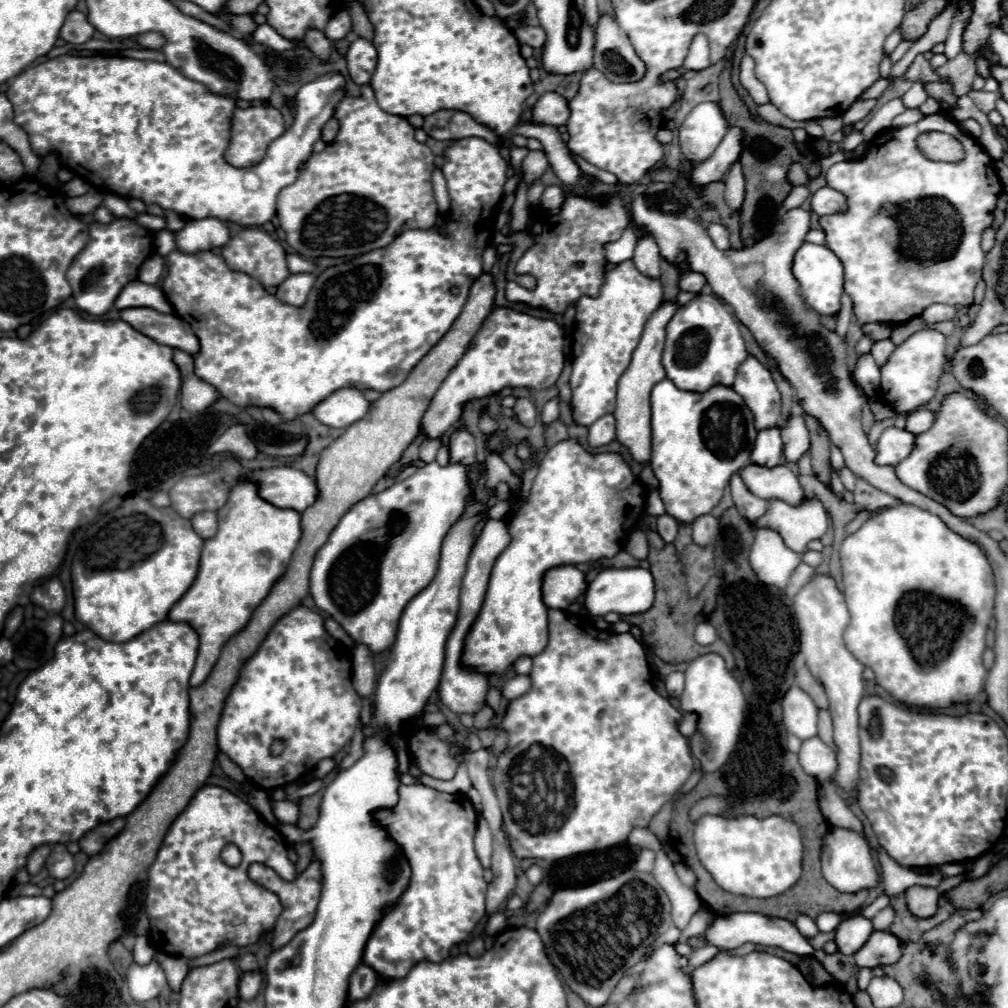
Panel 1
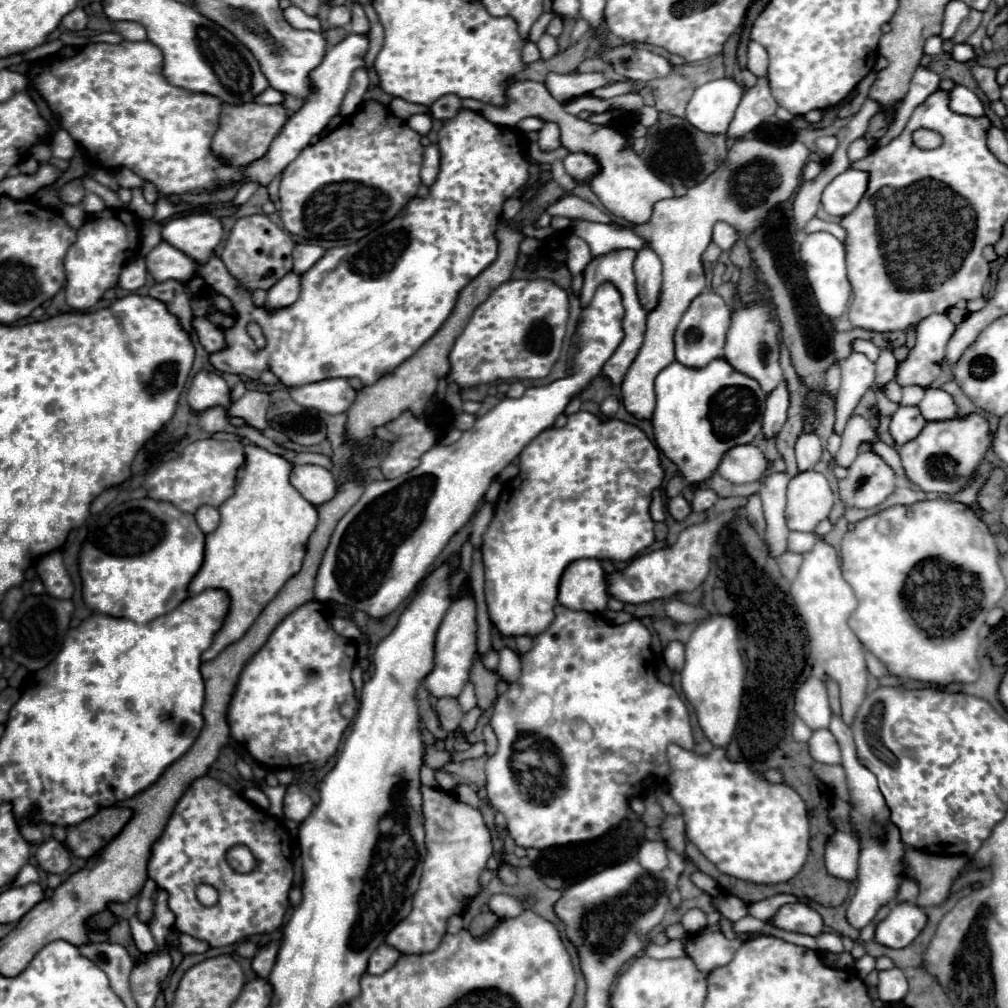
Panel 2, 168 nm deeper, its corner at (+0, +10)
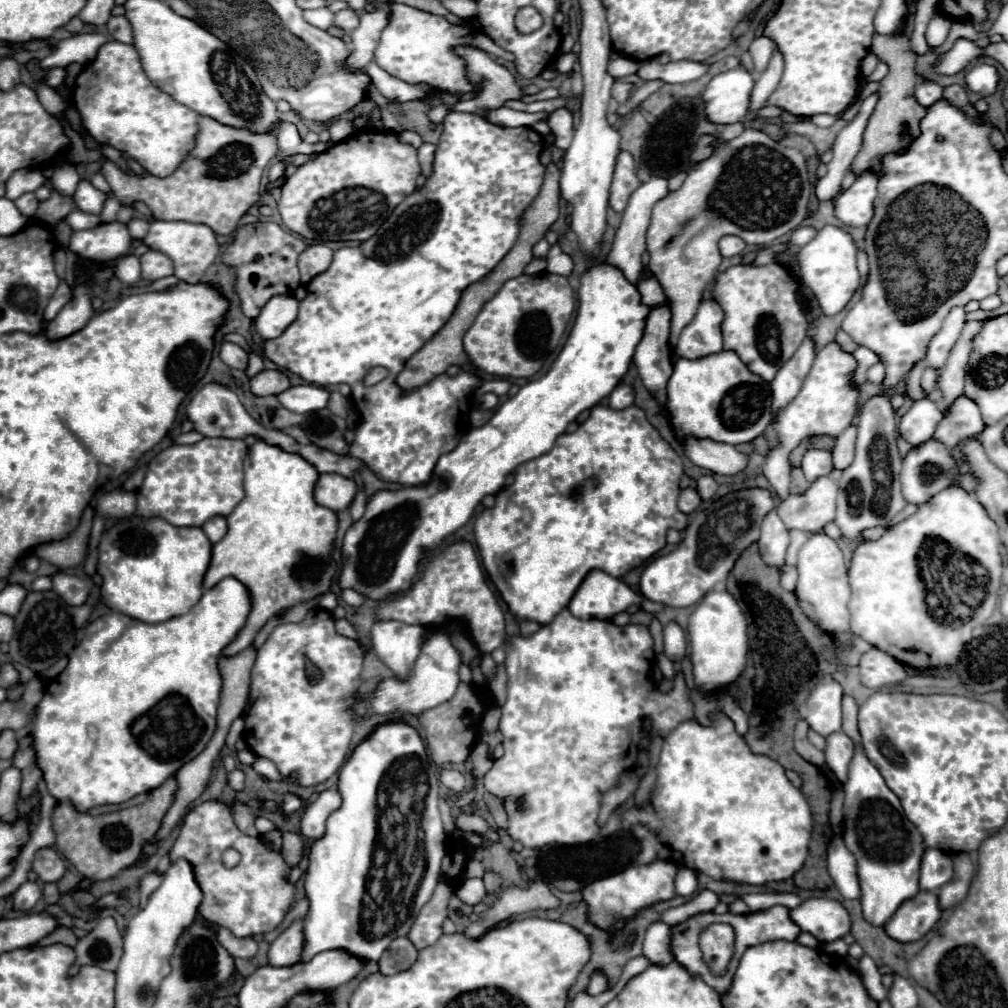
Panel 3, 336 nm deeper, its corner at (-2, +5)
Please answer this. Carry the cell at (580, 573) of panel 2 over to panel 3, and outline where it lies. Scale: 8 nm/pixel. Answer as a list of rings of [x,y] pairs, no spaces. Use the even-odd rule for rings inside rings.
[[[592,570],[570,600],[568,610],[582,620],[610,620],[612,616],[628,610],[632,604],[640,604],[640,600],[640,594],[622,580],[612,578],[602,570]]]

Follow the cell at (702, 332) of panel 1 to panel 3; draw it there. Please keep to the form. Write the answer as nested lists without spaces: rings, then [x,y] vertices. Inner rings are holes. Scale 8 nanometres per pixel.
[[[702,300],[696,316],[678,336],[676,354],[680,358],[702,358],[722,350],[722,308],[714,300]]]

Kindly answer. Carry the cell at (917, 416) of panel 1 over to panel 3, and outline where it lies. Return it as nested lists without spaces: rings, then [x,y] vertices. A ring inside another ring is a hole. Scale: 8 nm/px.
[[[960,396],[952,404],[950,412],[938,424],[934,440],[942,442],[946,448],[952,450],[962,438],[976,436],[984,428],[986,428],[986,424],[982,422],[982,414],[980,414],[976,402],[966,396]]]

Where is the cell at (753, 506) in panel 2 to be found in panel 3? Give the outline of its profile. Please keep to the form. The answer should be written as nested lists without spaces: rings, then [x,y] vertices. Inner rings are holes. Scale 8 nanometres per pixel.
[[[776,510],[768,512],[766,518],[762,520],[762,526],[760,526],[760,542],[758,542],[758,546],[760,546],[762,560],[768,566],[780,568],[784,564],[788,542],[790,542],[788,530],[782,524],[782,520],[778,518]]]

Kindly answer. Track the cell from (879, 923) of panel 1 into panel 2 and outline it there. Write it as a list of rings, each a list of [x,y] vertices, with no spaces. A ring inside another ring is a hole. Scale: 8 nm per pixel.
[[[910,879],[900,881],[900,889],[898,889],[898,893],[896,893],[896,901],[898,901],[898,903],[900,903],[900,901],[914,903],[916,895],[918,895],[918,885],[916,885],[914,881],[910,881]]]

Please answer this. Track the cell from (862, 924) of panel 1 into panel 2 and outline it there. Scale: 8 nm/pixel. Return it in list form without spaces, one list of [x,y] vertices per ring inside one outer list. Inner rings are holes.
[[[832,715],[830,721],[830,733],[836,737],[840,751],[842,751],[842,767],[846,771],[846,779],[848,779],[848,787],[852,793],[852,825],[856,827],[858,835],[860,835],[860,843],[862,843],[862,853],[860,853],[860,869],[858,869],[858,889],[856,895],[852,897],[848,909],[846,909],[846,919],[854,929],[862,929],[866,927],[876,911],[880,909],[882,903],[890,903],[896,897],[896,889],[902,877],[902,853],[904,853],[904,845],[900,841],[900,833],[898,829],[888,823],[888,807],[884,805],[884,799],[878,791],[876,785],[876,777],[860,765],[858,757],[856,757],[856,747],[854,747],[854,737],[852,737],[852,729],[848,725],[842,723],[840,717]]]

